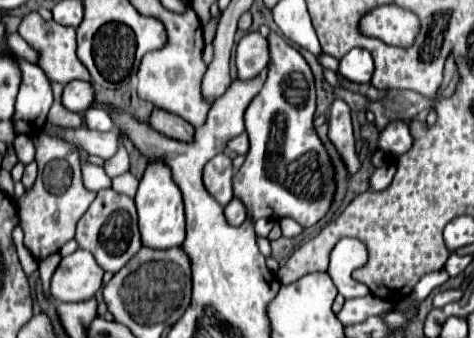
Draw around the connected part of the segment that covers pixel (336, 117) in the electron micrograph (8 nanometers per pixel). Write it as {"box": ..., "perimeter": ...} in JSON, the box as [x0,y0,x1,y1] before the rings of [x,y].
{"box":[328,100,362,176],"perimeter":[[[344,100],[332,102],[330,116],[328,116],[328,138],[336,146],[348,174],[354,176],[360,170],[362,162],[354,150],[354,132],[352,132],[350,108]]]}

